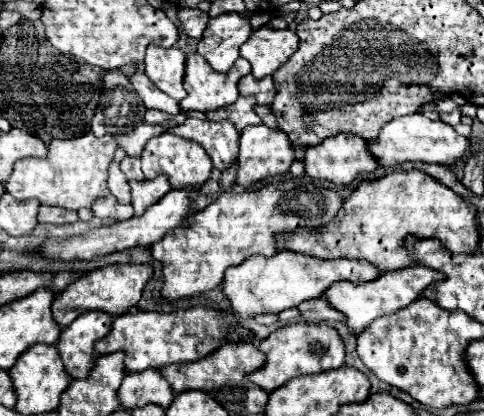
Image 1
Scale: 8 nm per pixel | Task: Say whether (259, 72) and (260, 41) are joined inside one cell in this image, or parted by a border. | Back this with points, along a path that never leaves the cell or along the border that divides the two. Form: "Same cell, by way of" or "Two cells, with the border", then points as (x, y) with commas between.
Same cell, by way of (267, 57)

